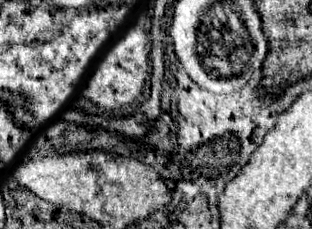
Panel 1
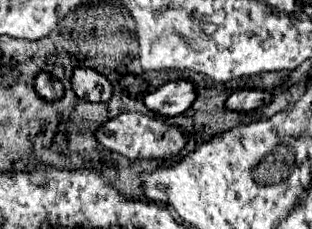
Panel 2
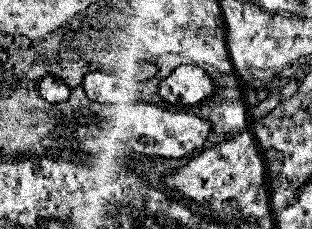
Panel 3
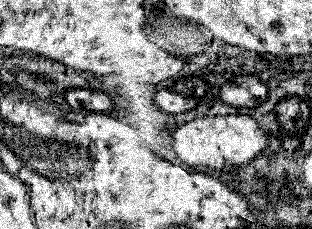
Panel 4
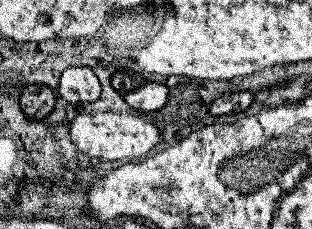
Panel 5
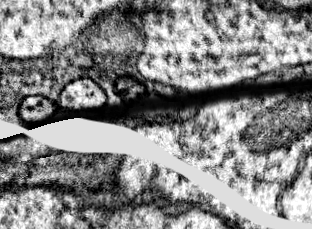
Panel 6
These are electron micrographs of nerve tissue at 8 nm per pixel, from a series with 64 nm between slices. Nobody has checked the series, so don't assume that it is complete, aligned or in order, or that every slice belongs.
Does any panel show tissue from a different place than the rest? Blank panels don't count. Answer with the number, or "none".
1

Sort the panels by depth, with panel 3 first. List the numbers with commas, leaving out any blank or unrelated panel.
3, 2, 6, 5, 4

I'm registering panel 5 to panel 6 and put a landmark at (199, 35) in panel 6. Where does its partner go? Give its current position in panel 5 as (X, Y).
(205, 27)

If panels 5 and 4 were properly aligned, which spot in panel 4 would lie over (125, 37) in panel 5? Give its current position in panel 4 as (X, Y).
(194, 45)

